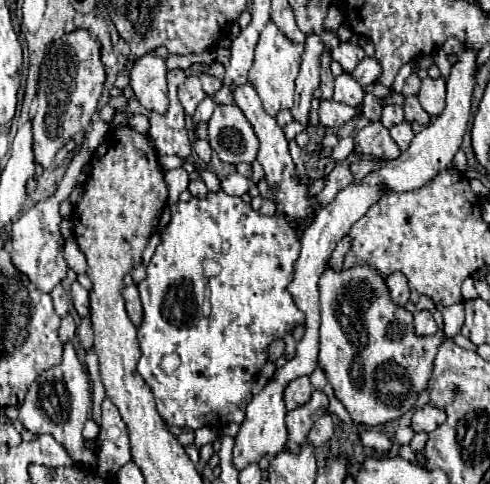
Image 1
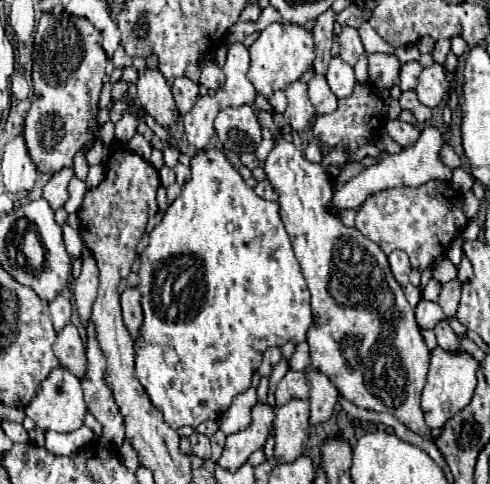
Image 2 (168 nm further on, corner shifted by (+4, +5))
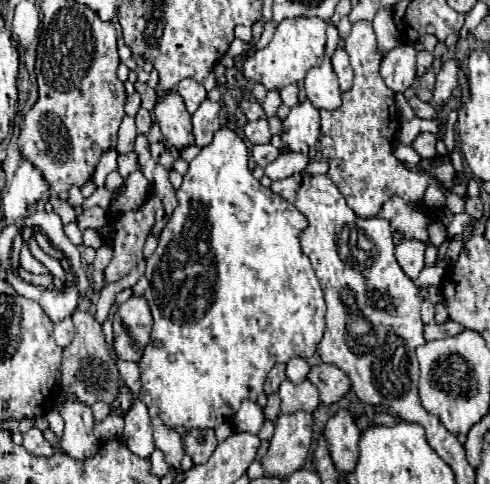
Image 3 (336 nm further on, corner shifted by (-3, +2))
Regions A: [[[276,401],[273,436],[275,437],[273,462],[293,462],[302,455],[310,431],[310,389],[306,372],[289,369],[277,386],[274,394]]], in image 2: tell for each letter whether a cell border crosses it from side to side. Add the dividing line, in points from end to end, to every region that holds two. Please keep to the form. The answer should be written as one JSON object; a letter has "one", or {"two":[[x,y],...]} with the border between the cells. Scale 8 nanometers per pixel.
{"A":{"two":[[308,399],[293,398],[277,406]]}}

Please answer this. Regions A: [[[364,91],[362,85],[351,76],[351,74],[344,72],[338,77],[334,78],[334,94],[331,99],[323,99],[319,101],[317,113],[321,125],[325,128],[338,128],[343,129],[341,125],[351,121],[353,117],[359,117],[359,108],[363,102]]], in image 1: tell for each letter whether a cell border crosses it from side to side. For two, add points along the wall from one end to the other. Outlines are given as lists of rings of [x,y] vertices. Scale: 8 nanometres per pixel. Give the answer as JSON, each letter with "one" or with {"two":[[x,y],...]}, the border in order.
{"A":{"two":[[332,99],[355,106],[358,109]]}}

